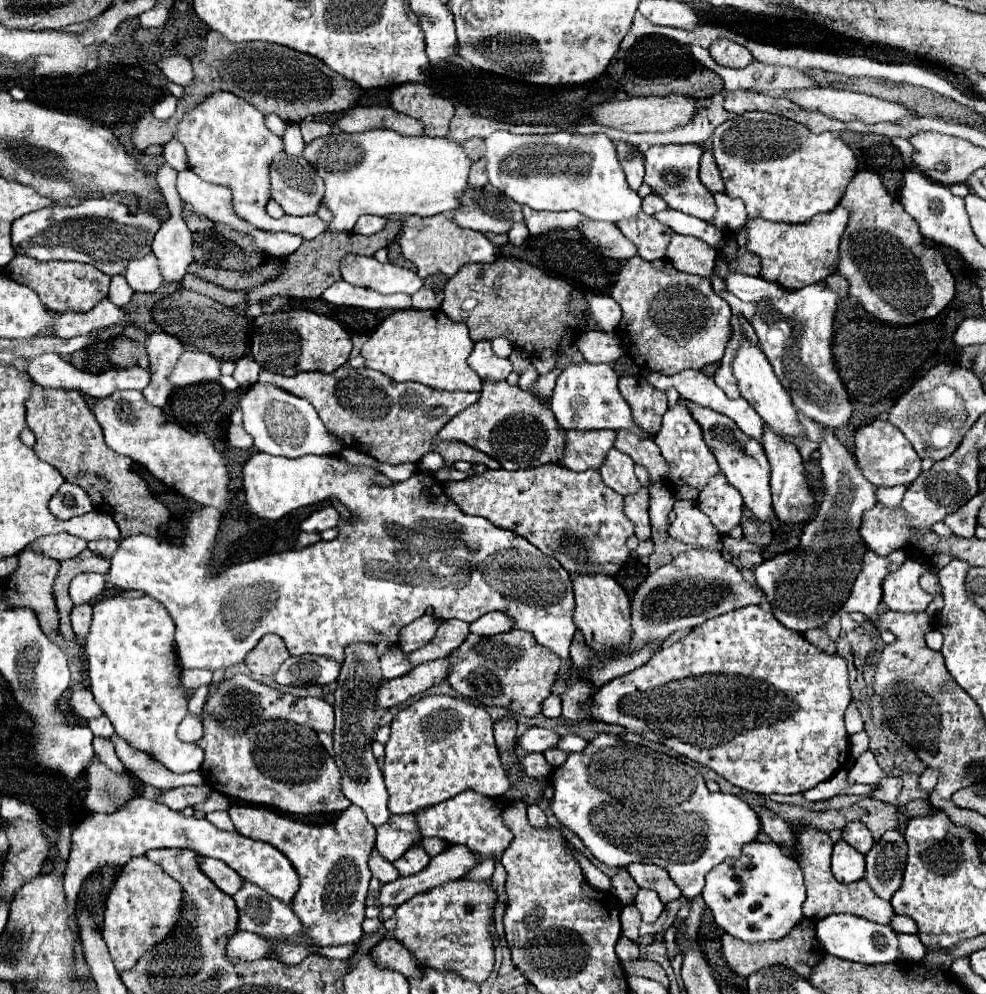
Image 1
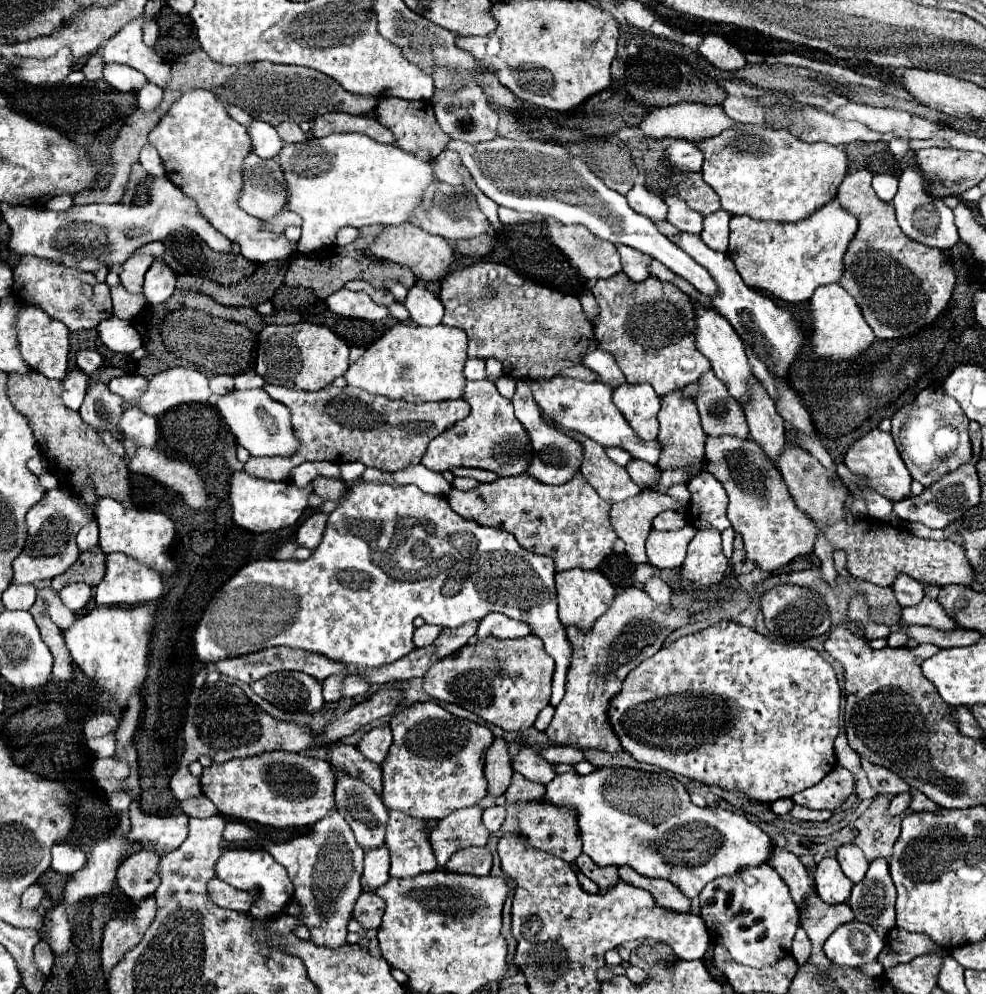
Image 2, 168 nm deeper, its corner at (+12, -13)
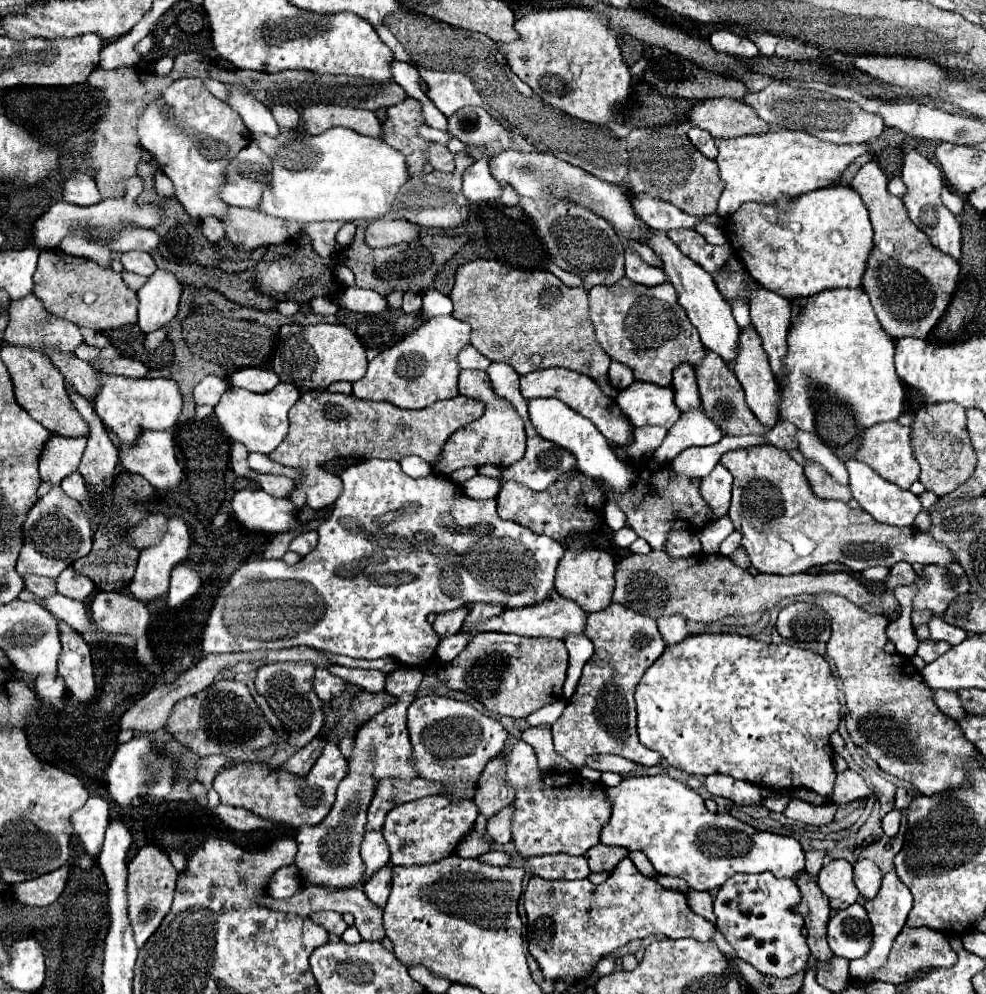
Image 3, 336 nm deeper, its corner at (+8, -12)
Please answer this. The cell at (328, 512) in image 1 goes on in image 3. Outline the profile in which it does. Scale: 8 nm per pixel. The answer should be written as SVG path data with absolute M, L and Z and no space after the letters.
M314 530L312 532L304 532L304 534L300 534L298 538L292 540L290 550L298 552L300 556L306 556L308 552L312 552L316 548L316 542L318 542L318 532L314 532Z

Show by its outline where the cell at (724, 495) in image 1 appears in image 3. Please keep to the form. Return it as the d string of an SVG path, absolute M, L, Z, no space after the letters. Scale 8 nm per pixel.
M718 464L710 472L710 476L706 476L706 480L700 480L700 496L708 504L712 520L720 520L728 514L730 490L732 490L732 476L722 464Z

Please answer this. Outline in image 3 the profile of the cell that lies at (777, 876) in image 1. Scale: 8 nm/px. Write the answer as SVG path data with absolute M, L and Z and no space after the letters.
M772 872L762 874L734 874L716 894L714 914L716 928L734 948L736 956L752 964L758 972L776 978L792 976L806 970L810 950L802 936L804 920L796 912L800 900L798 886L792 878L776 878Z

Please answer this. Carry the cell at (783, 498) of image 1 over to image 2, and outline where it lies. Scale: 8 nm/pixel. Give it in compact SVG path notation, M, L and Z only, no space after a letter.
M756 377L750 383L750 397L746 401L744 411L752 441L762 445L766 457L774 461L780 455L782 445L786 441L786 429L782 417L774 407L774 401Z

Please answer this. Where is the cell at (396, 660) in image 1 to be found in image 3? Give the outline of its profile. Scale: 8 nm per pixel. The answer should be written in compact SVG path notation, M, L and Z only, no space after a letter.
M316 670L316 678L314 678L314 692L318 694L320 700L330 702L332 698L336 698L338 694L348 690L348 682L330 674L328 670Z

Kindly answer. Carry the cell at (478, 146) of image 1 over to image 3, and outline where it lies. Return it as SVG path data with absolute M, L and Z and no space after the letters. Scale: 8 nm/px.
M440 144L430 146L430 164L436 172L454 172L454 154Z

